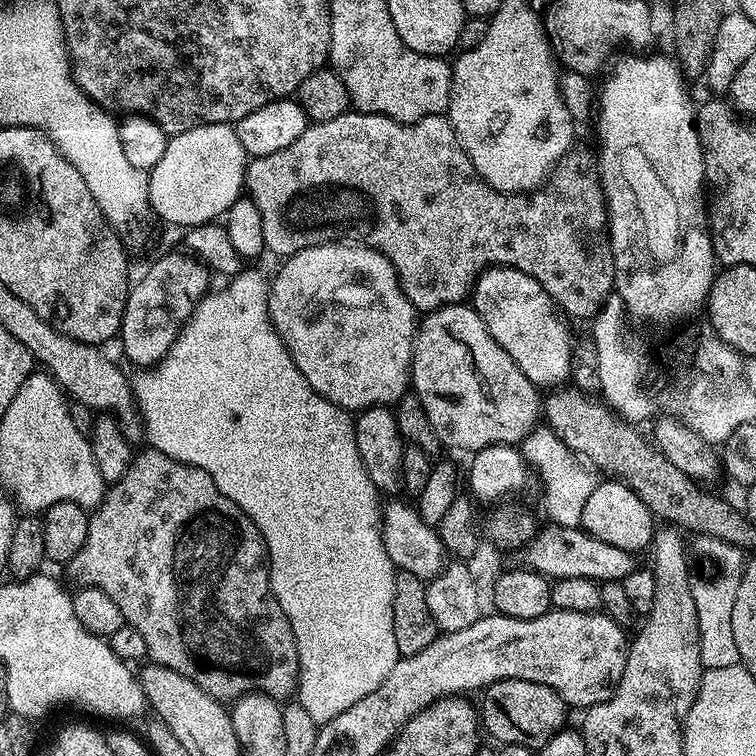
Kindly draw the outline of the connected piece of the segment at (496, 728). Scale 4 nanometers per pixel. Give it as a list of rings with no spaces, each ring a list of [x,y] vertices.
[[[499,680],[483,689],[482,696],[484,705],[479,705],[478,715],[483,731],[500,740],[501,745],[517,744],[539,750],[565,727],[565,702],[557,692],[550,690],[550,686],[525,680]]]

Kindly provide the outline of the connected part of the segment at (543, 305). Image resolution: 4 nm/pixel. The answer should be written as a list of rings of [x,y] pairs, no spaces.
[[[487,268],[476,280],[476,286],[470,293],[470,304],[486,322],[486,330],[490,330],[494,342],[498,342],[498,346],[502,346],[506,354],[514,358],[522,374],[526,374],[532,384],[552,390],[567,381],[564,379],[572,372],[569,321],[561,315],[550,294],[546,294],[546,290],[542,290],[534,278],[513,268]]]

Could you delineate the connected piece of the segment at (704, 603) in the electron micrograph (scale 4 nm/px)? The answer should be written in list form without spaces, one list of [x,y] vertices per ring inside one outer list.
[[[708,540],[706,546],[712,551],[713,556],[721,560],[724,565],[721,566],[720,580],[700,580],[697,579],[692,585],[694,594],[694,610],[698,610],[698,634],[700,635],[700,657],[704,663],[705,669],[717,668],[718,666],[734,666],[740,663],[738,654],[738,645],[734,642],[734,598],[738,590],[738,582],[742,571],[741,565],[732,564],[738,556],[737,549],[730,544],[723,544],[721,540]]]

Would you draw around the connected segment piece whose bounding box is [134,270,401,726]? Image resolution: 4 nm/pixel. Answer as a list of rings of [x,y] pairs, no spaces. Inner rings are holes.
[[[242,270],[238,275],[231,277],[227,281],[225,288],[220,288],[209,291],[200,301],[197,302],[196,308],[192,311],[192,316],[185,321],[183,328],[180,330],[174,343],[170,346],[168,353],[157,361],[156,364],[145,367],[143,370],[134,376],[134,399],[138,409],[138,415],[142,421],[142,432],[146,437],[147,443],[151,447],[156,448],[162,454],[166,454],[170,458],[174,458],[183,464],[189,464],[195,468],[206,470],[206,474],[210,474],[210,478],[214,478],[214,486],[218,486],[218,490],[222,490],[222,494],[226,494],[226,498],[230,498],[230,502],[234,502],[246,515],[252,519],[254,526],[258,526],[258,530],[262,534],[262,538],[268,547],[268,581],[272,584],[272,593],[278,602],[278,606],[282,606],[282,610],[286,614],[286,618],[290,622],[290,626],[294,630],[294,638],[298,646],[298,658],[300,659],[300,683],[298,685],[298,702],[306,710],[306,714],[310,714],[310,718],[314,718],[317,726],[330,722],[330,718],[338,718],[338,714],[342,714],[342,710],[350,710],[350,706],[354,706],[354,702],[362,702],[362,698],[366,698],[366,694],[370,694],[374,690],[378,690],[378,686],[382,686],[382,682],[386,678],[386,674],[390,674],[390,670],[394,670],[397,660],[400,659],[400,651],[398,650],[398,642],[394,642],[394,594],[396,593],[396,573],[398,571],[395,564],[392,563],[390,554],[386,554],[386,546],[384,545],[384,534],[382,531],[382,500],[376,491],[374,482],[370,482],[370,474],[366,474],[366,466],[362,466],[362,458],[358,454],[358,442],[356,441],[356,425],[353,417],[349,415],[345,409],[339,404],[330,402],[326,398],[322,398],[322,394],[318,394],[314,390],[314,386],[310,386],[310,382],[306,382],[306,378],[302,378],[302,370],[298,370],[298,366],[294,362],[294,358],[288,353],[288,348],[282,342],[282,338],[276,332],[276,326],[272,323],[272,319],[268,316],[268,289],[269,281],[264,280],[264,276],[260,272],[248,272]]]

